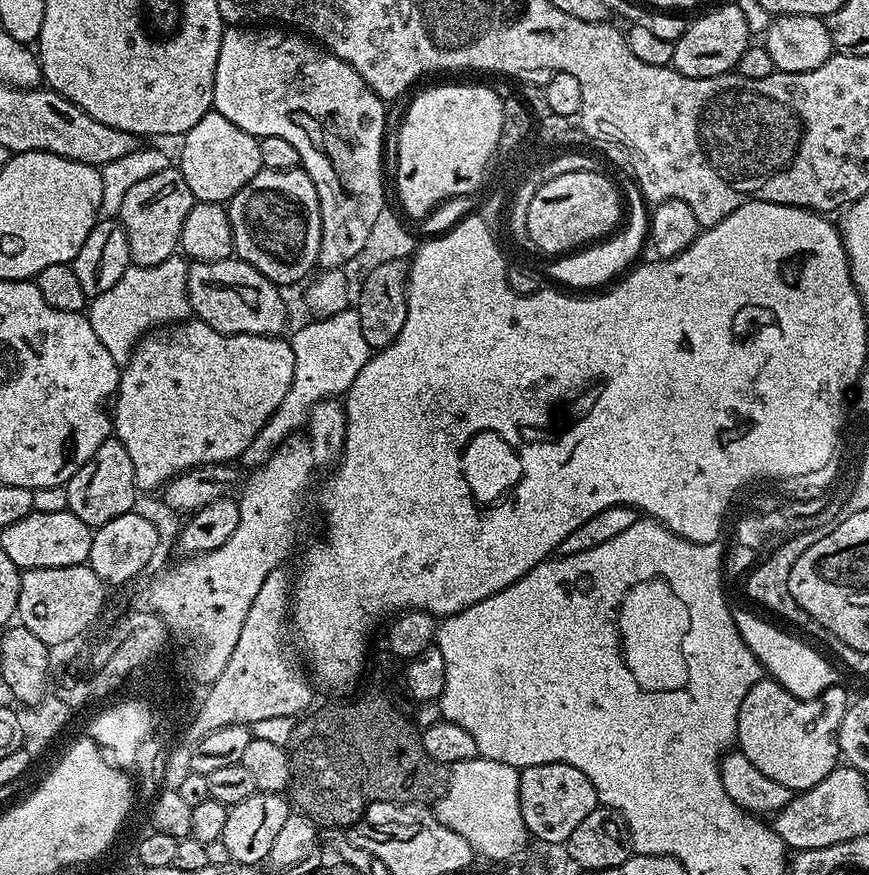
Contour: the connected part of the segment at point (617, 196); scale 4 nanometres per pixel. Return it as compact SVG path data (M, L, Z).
M604 172L559 175L538 188L526 212L525 226L534 249L552 254L573 253L617 231L622 196Z

